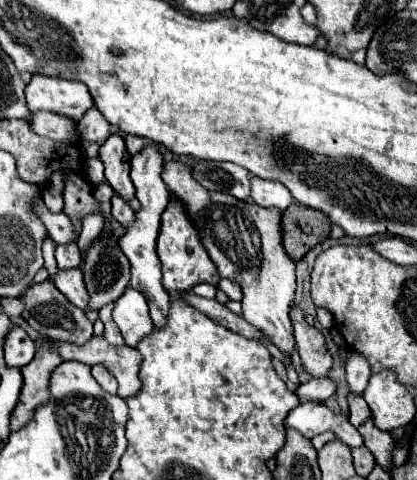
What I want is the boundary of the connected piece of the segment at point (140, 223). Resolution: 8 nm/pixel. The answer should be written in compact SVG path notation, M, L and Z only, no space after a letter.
M147 143L141 149L141 153L133 155L131 181L137 189L135 195L141 201L141 211L137 213L137 221L133 225L129 225L129 229L121 237L121 249L131 261L131 283L129 285L145 295L149 311L151 311L151 319L155 325L163 325L167 311L169 311L169 301L171 301L171 295L165 293L165 289L161 289L161 263L157 261L157 253L155 253L155 241L157 241L157 233L159 233L161 213L167 209L167 203L171 199L167 185L161 181L161 169L163 169L163 157L153 143Z

